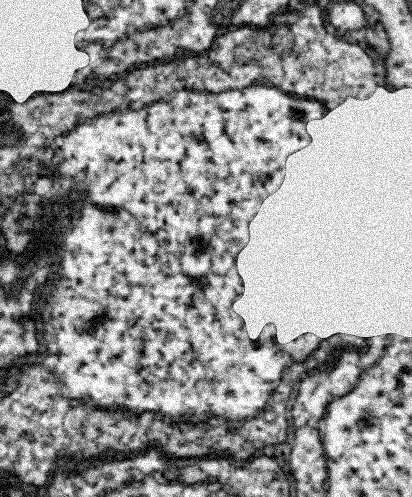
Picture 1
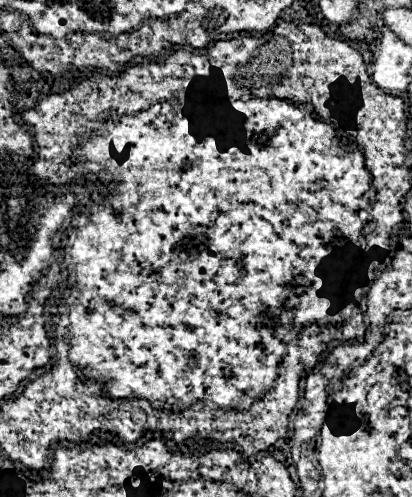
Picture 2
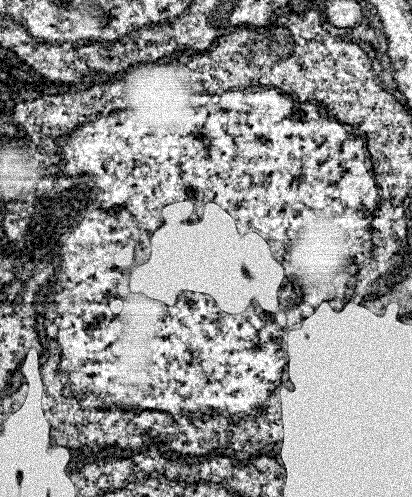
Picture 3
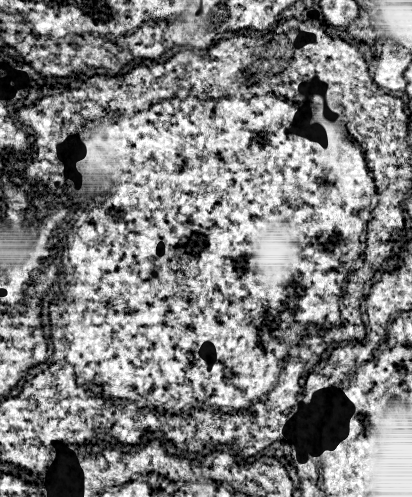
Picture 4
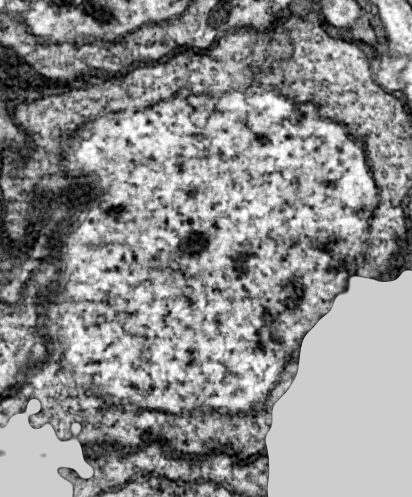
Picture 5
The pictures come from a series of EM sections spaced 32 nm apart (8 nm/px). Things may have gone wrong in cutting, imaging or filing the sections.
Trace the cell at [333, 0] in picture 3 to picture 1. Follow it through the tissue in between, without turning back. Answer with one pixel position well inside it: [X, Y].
[345, 15]

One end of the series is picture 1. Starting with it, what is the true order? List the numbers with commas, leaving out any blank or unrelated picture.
1, 3, 5, 4, 2

